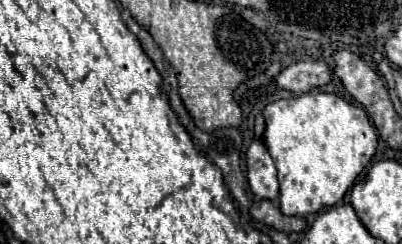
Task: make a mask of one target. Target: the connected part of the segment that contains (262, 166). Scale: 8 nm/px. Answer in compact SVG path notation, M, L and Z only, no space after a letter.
M251 141L245 153L247 161L247 181L253 195L263 199L277 199L279 197L279 183L277 183L277 169L259 141Z

